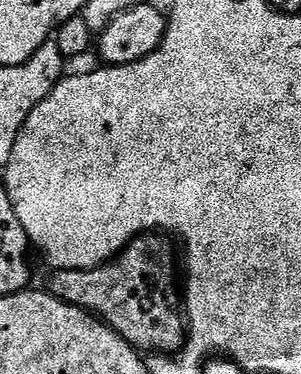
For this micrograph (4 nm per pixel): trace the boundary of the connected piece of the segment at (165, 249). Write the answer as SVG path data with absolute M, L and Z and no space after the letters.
M164 234L135 236L116 259L102 266L85 272L53 271L50 291L62 302L100 317L141 353L179 353L186 339L186 316L182 311L182 288L178 280L176 284L178 248L171 242Z

